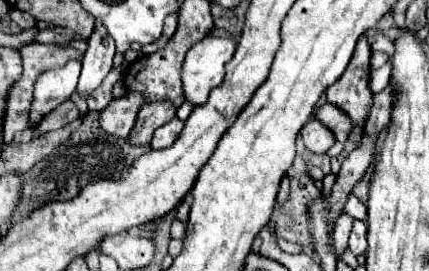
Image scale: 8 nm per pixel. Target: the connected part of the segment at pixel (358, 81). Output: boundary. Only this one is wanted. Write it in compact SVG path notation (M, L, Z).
M361 36L357 40L357 48L347 70L335 84L331 84L325 90L327 100L339 106L355 126L365 124L365 118L373 102L373 94L369 90L369 58L371 46L367 38Z

